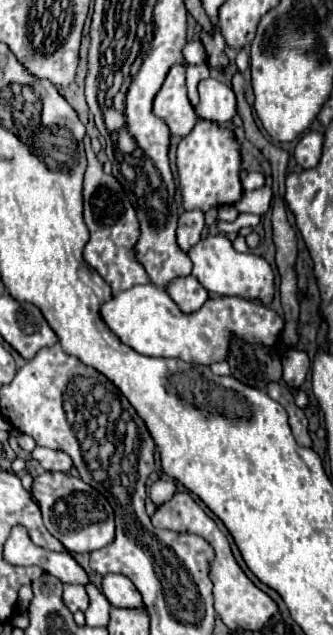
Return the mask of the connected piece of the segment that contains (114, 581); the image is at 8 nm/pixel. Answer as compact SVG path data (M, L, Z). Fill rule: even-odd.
M106 575L102 581L102 593L114 607L122 609L146 609L140 591L124 575Z

